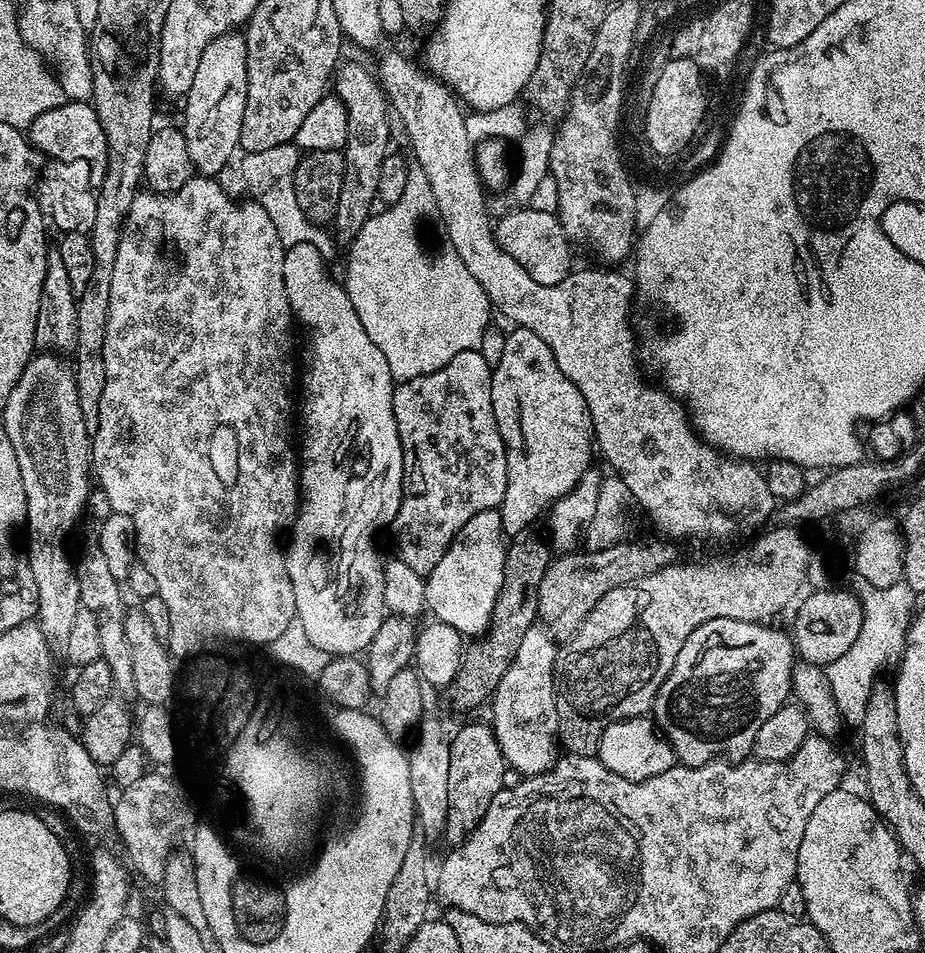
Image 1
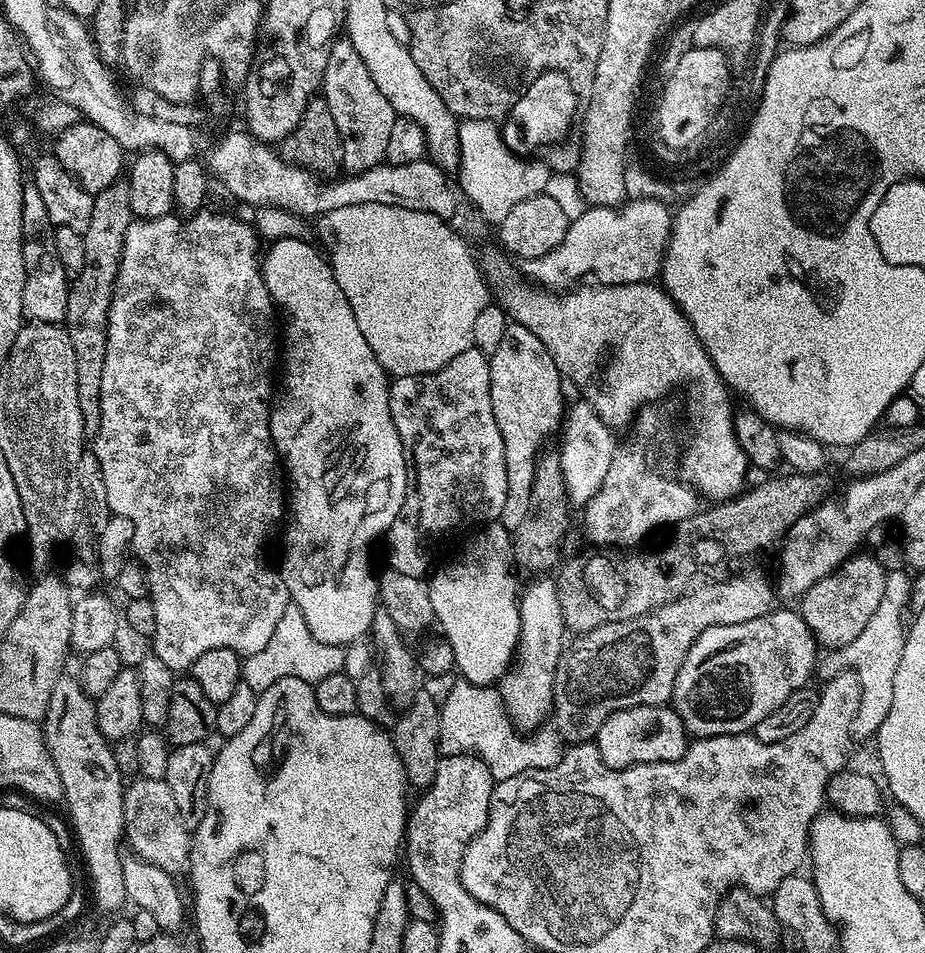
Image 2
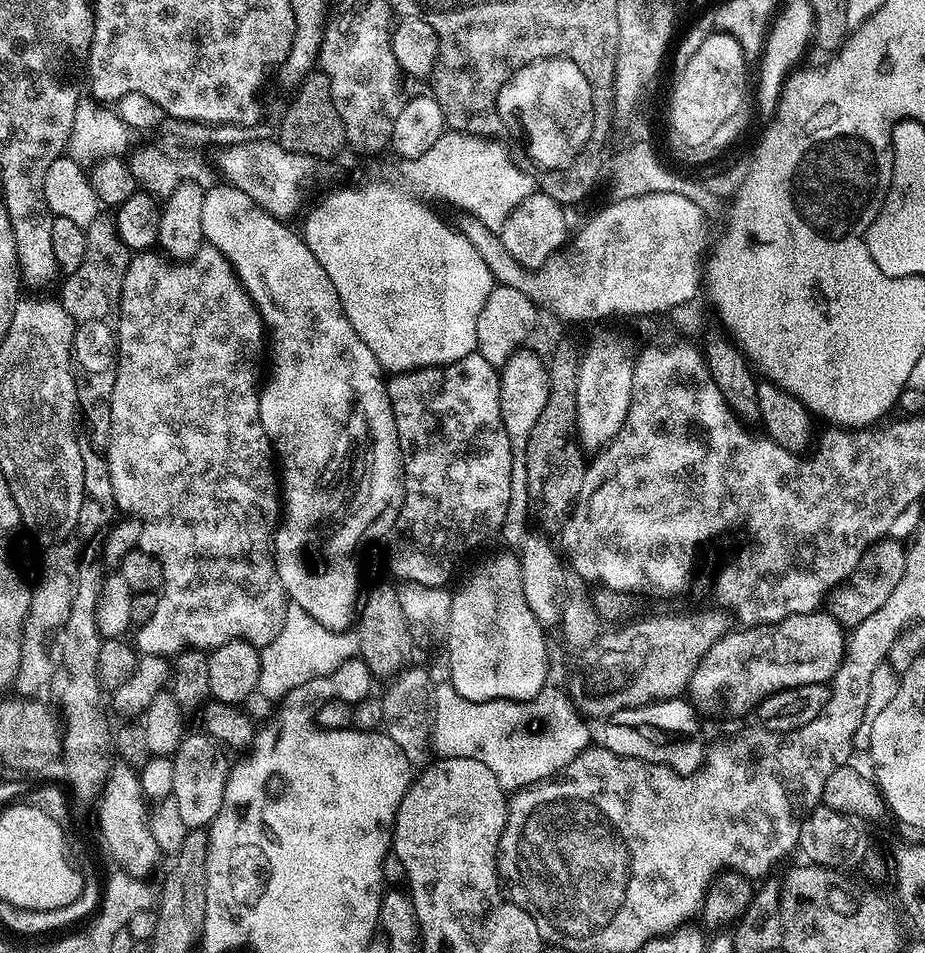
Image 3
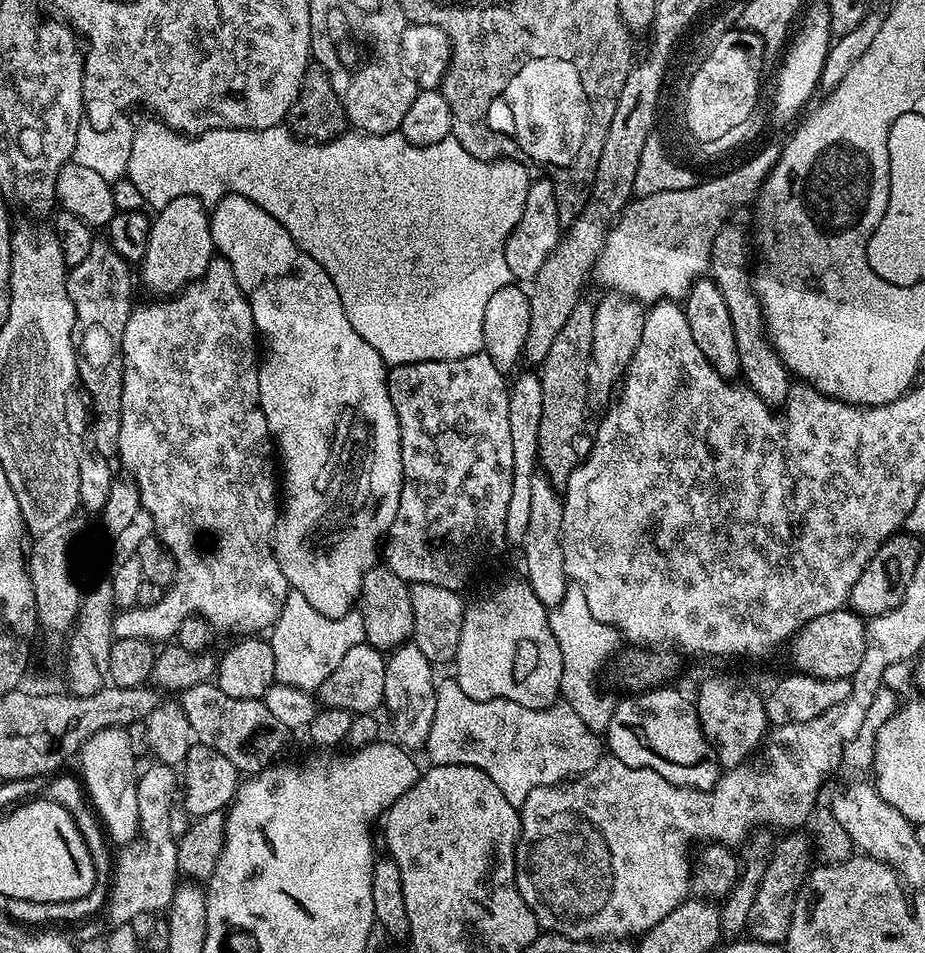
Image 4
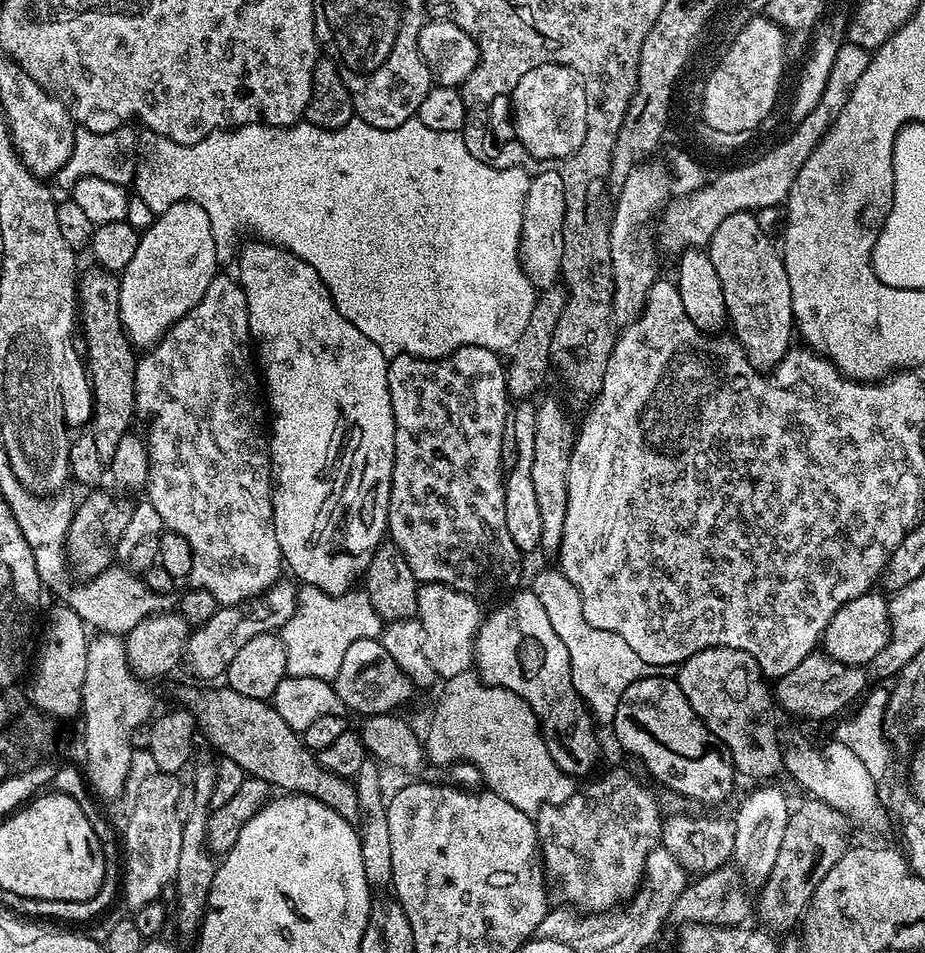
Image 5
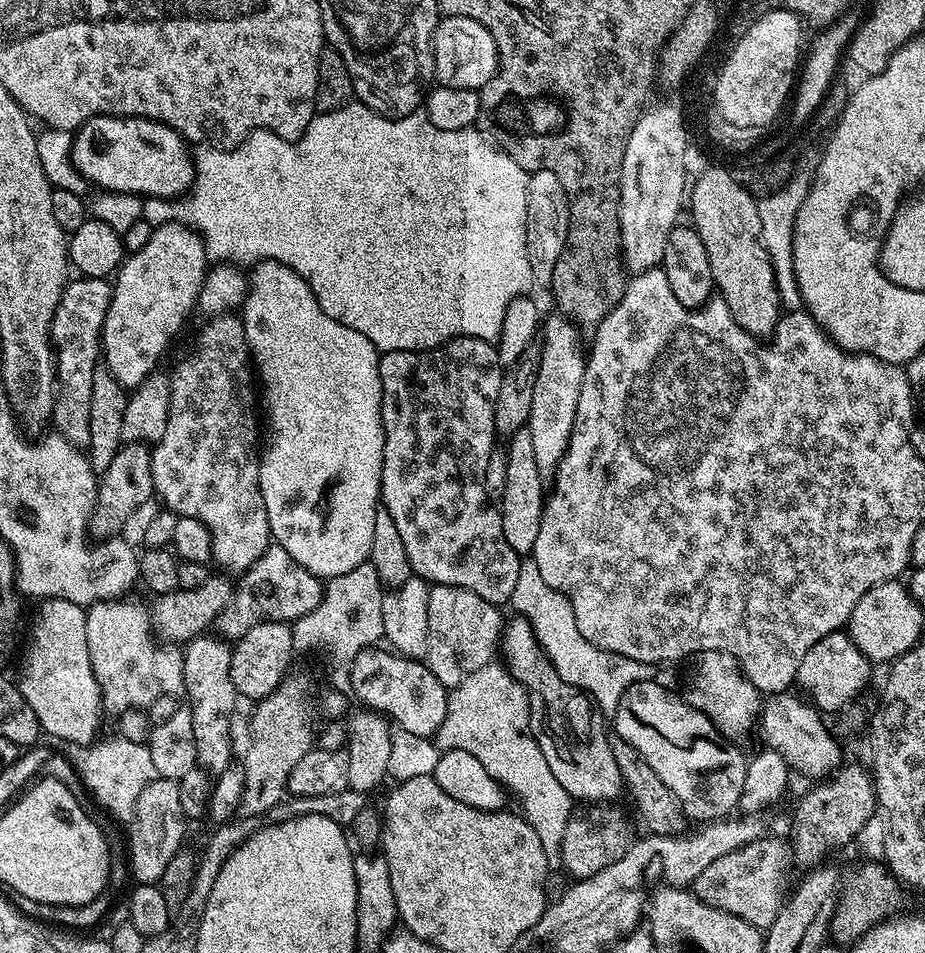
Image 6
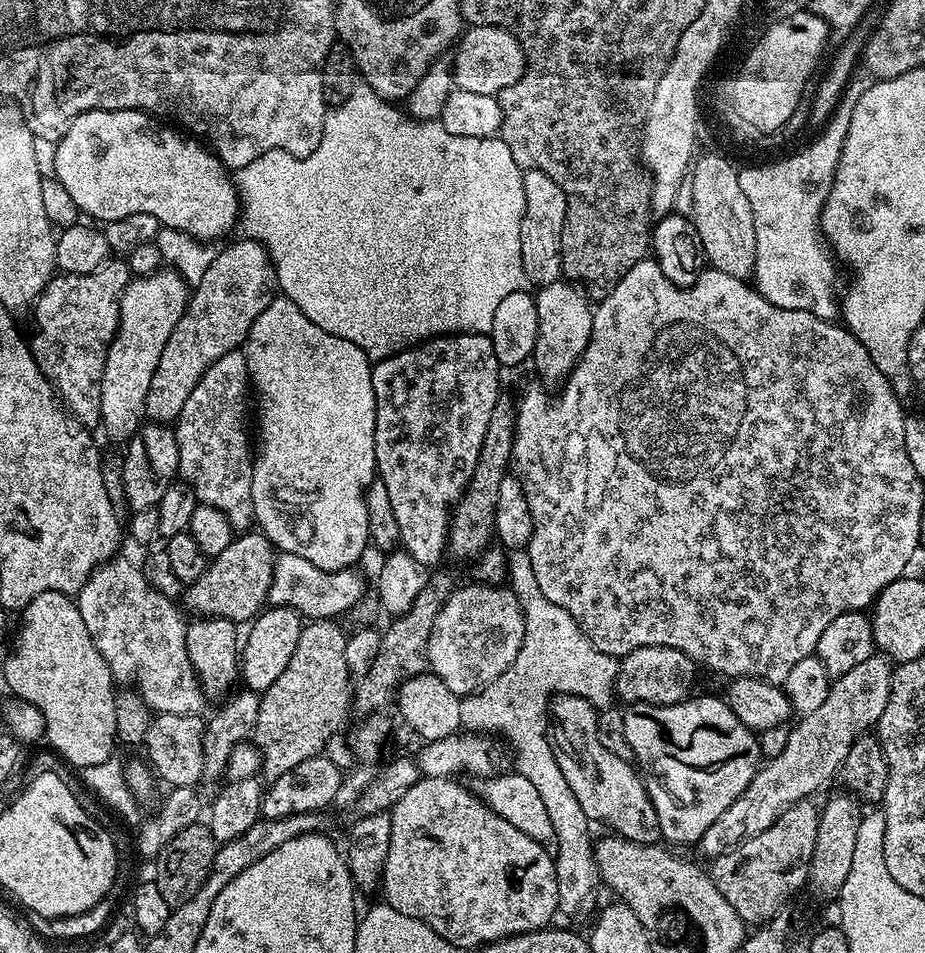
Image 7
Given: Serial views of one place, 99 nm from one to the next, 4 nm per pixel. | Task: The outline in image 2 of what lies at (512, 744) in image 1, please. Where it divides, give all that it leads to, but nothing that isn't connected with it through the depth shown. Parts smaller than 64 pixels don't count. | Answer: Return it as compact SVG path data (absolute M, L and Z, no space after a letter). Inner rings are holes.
M544 574L518 596L520 605L520 640L516 644L514 663L498 682L498 691L504 701L509 719L521 733L529 734L545 723L552 710L554 674L558 670L560 655L566 647L566 629L558 606L555 579Z

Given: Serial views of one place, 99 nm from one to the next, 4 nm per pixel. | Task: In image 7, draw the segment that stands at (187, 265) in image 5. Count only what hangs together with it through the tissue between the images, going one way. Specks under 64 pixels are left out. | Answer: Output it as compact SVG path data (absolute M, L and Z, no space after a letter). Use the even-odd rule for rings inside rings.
M164 266L160 271L149 276L137 276L129 279L126 290L120 299L120 326L116 329L116 337L108 344L106 366L102 370L102 398L100 424L104 432L112 440L126 442L135 434L140 425L145 423L144 407L146 393L150 390L150 378L154 378L154 370L158 370L158 358L162 358L162 350L174 334L174 326L178 326L178 318L188 305L190 285L179 272Z

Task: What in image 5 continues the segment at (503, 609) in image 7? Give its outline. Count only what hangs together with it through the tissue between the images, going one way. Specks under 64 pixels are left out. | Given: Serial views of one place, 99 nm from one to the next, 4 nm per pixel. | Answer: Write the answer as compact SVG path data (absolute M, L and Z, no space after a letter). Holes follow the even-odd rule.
M420 584L416 616L421 626L422 646L430 666L438 670L441 677L456 676L473 667L476 632L482 619L476 599L475 595L459 592L445 584Z

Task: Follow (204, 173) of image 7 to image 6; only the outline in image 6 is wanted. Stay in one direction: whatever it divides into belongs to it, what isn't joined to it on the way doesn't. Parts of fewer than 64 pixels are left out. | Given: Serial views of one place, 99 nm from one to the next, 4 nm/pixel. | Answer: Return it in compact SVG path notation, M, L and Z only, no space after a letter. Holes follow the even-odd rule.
M96 116L85 120L72 141L72 164L90 185L97 184L104 192L128 192L141 198L180 198L191 189L196 179L193 157L183 136L156 120L138 116Z

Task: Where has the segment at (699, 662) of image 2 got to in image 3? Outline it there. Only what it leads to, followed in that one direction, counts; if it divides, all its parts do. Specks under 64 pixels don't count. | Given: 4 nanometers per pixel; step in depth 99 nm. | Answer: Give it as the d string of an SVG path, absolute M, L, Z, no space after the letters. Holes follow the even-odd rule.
M817 610L807 612L806 614L794 614L787 616L784 620L779 620L777 624L758 624L755 626L744 626L737 630L729 630L726 635L718 642L714 642L714 646L710 646L708 653L702 658L702 662L698 666L698 670L694 670L692 681L688 683L687 699L690 701L693 708L701 717L704 716L720 716L725 712L728 716L744 716L755 713L756 707L765 700L767 696L773 696L775 692L781 692L787 688L794 686L802 686L803 684L828 684L832 677L835 676L838 666L844 660L844 646L846 643L845 629L837 623L834 617L829 616L827 611Z

